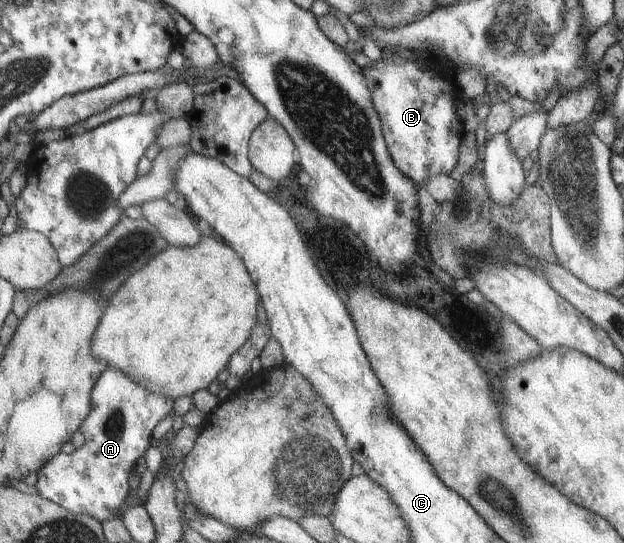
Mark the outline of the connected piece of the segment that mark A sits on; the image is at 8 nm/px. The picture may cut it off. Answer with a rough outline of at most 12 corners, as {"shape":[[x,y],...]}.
{"shape":[[108,367],[84,444],[38,470],[39,494],[100,522],[130,492],[172,399]]}

